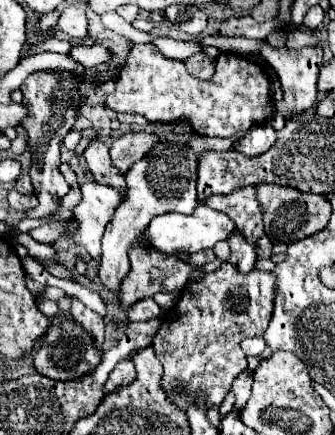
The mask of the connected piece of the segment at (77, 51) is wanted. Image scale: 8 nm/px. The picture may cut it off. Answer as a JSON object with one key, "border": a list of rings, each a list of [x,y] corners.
{"border":[[[95,43],[93,47],[73,47],[71,49],[71,57],[75,61],[79,61],[83,67],[91,69],[91,67],[97,67],[97,65],[105,65],[111,61],[113,53],[101,45],[101,43]]]}

